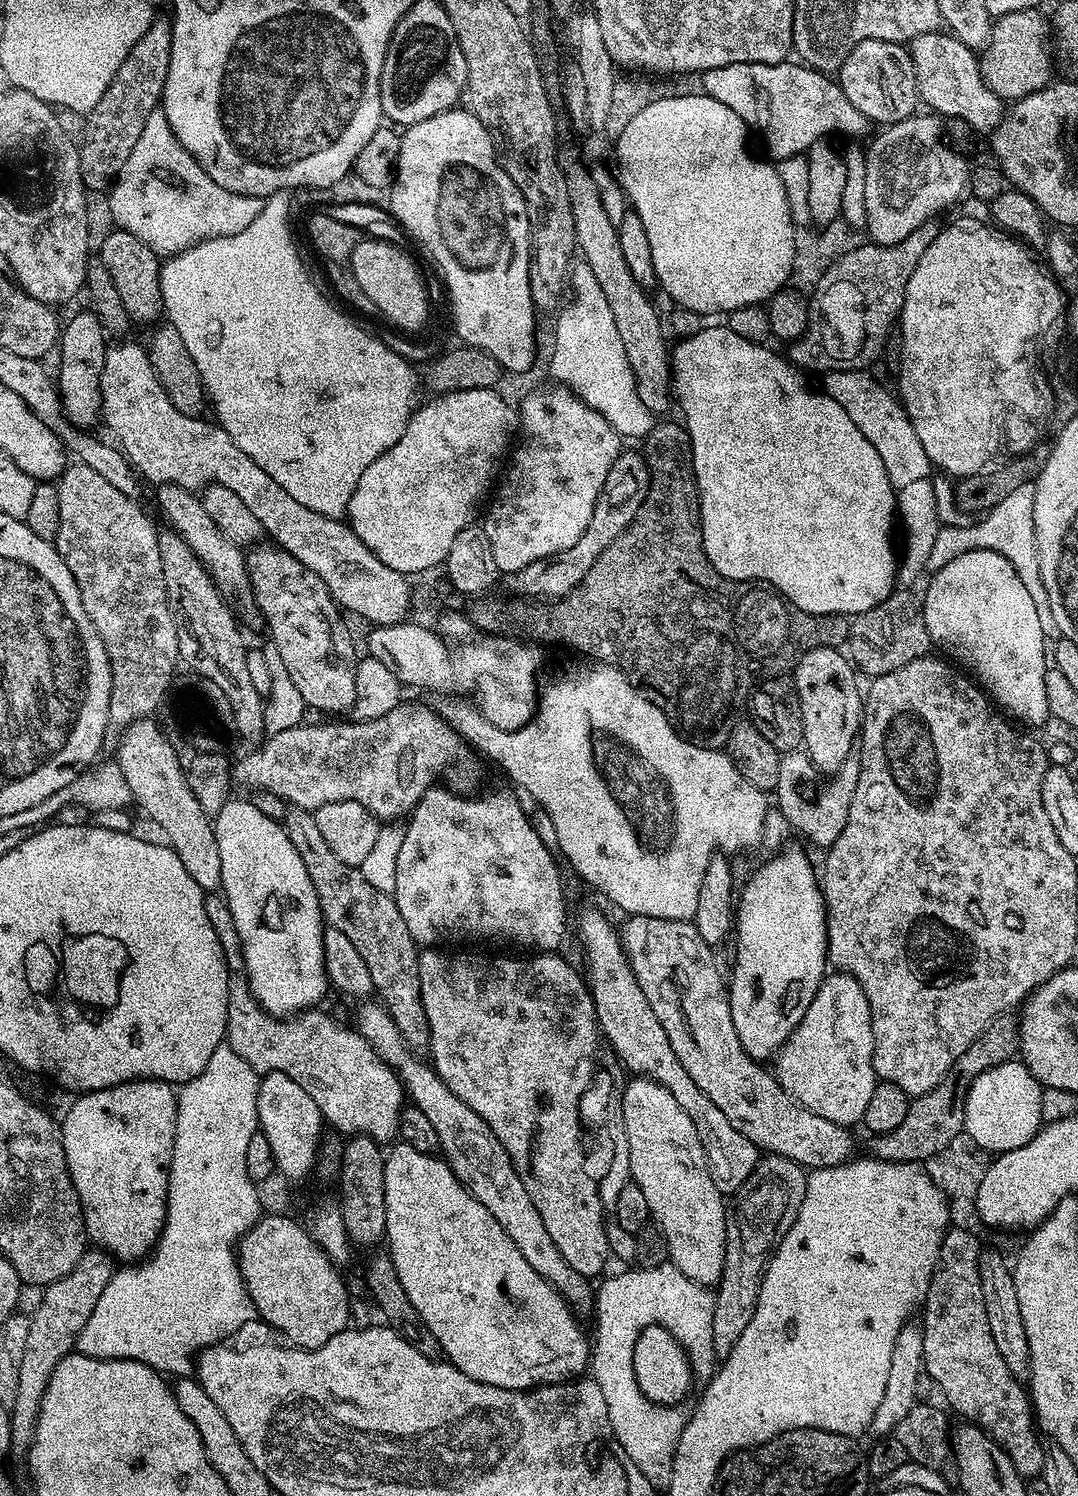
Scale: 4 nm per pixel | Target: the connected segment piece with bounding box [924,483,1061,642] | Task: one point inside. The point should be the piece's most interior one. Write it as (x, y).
(1008, 529)

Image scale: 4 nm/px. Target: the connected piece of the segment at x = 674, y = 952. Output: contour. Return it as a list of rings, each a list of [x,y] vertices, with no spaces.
[[[628,916],[623,928],[619,929],[620,945],[628,959],[628,965],[634,970],[634,978],[638,986],[642,986],[642,994],[646,994],[646,1002],[654,1010],[658,1022],[662,1022],[662,1030],[666,1030],[666,1038],[670,1038],[670,1046],[674,1054],[678,1054],[678,1062],[686,1069],[686,1074],[694,1078],[698,1090],[726,1114],[730,1126],[738,1130],[738,1134],[746,1134],[750,1142],[754,1142],[761,1153],[790,1158],[805,1169],[829,1168],[839,1164],[847,1164],[853,1159],[856,1144],[847,1127],[830,1122],[830,1118],[821,1118],[806,1110],[776,1081],[775,1075],[768,1072],[763,1063],[748,1057],[742,1042],[738,1042],[738,1030],[734,1030],[734,1018],[730,1018],[730,1002],[726,976],[720,973],[716,965],[717,954],[714,948],[702,940],[692,922],[671,920],[670,918],[650,918],[649,916]]]

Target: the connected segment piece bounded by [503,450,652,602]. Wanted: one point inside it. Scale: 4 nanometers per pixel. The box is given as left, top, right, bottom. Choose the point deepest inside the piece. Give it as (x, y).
(552, 578)

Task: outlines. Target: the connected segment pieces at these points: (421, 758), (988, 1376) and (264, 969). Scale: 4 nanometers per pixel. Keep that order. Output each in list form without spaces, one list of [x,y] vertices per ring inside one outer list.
[[[401,702],[394,710],[390,710],[390,714],[382,714],[382,718],[374,718],[373,720],[356,720],[352,724],[309,724],[303,722],[296,728],[283,730],[280,734],[268,736],[259,746],[253,747],[249,756],[244,756],[240,761],[235,761],[234,767],[231,769],[231,779],[234,781],[235,787],[252,788],[251,790],[263,790],[273,792],[279,796],[283,796],[285,801],[294,806],[304,807],[309,810],[315,810],[326,806],[330,802],[346,802],[347,800],[357,800],[362,806],[366,806],[370,810],[370,814],[374,814],[376,819],[381,822],[396,822],[401,818],[407,817],[418,806],[418,802],[422,798],[422,794],[426,794],[428,788],[433,787],[437,783],[436,776],[441,776],[441,781],[447,782],[456,790],[472,790],[476,783],[480,780],[480,772],[472,763],[478,760],[477,753],[473,751],[467,740],[464,740],[451,726],[441,718],[439,711],[427,708],[424,704],[407,704]]]
[[[949,1227],[940,1247],[940,1257],[932,1271],[932,1281],[922,1305],[924,1320],[924,1370],[927,1379],[932,1379],[944,1395],[943,1403],[953,1413],[964,1416],[965,1421],[981,1428],[1000,1449],[1014,1462],[1014,1470],[1025,1478],[1039,1477],[1044,1461],[1045,1445],[1040,1444],[1037,1425],[1034,1423],[1034,1411],[1025,1385],[1010,1374],[998,1346],[994,1346],[994,1334],[990,1334],[990,1322],[986,1322],[986,1306],[982,1302],[982,1278],[978,1274],[982,1245],[972,1232],[964,1228]]]
[[[227,799],[220,812],[217,812],[214,816],[214,827],[218,838],[218,855],[222,858],[222,882],[220,883],[220,888],[222,889],[224,900],[230,906],[230,914],[234,914],[234,930],[238,934],[240,953],[244,959],[243,972],[248,976],[248,985],[252,991],[252,996],[271,1016],[287,1018],[315,1009],[319,1005],[316,1003],[323,998],[324,991],[329,991],[330,988],[328,975],[324,969],[324,929],[326,923],[323,910],[320,907],[318,890],[314,888],[314,882],[311,881],[310,874],[306,872],[306,865],[302,862],[301,855],[295,849],[294,843],[290,842],[290,838],[287,837],[283,823],[274,818],[266,818],[266,814],[262,814],[262,810],[258,810],[258,806],[251,799]]]

